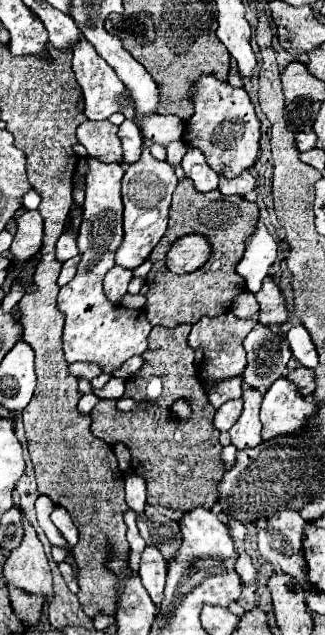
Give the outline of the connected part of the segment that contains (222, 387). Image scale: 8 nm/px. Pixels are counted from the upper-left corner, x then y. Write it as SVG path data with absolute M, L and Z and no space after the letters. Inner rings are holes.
M234 376L234 378L230 378L230 380L214 382L214 384L206 390L206 396L208 396L208 400L210 400L210 404L212 404L214 408L220 408L224 402L242 396L240 384L242 384L242 376Z

